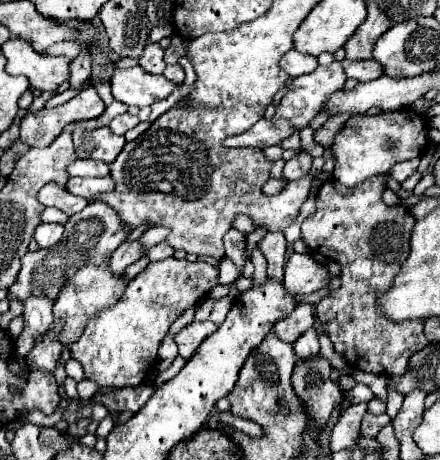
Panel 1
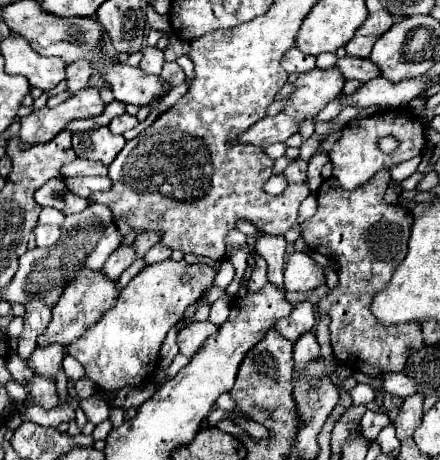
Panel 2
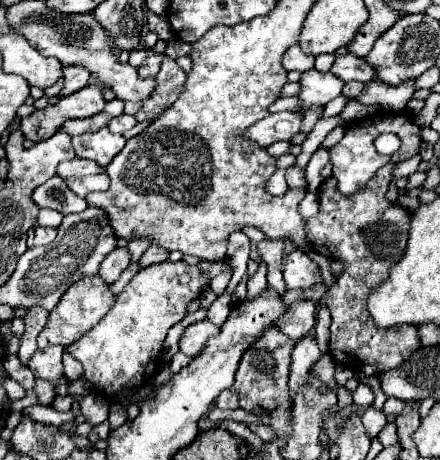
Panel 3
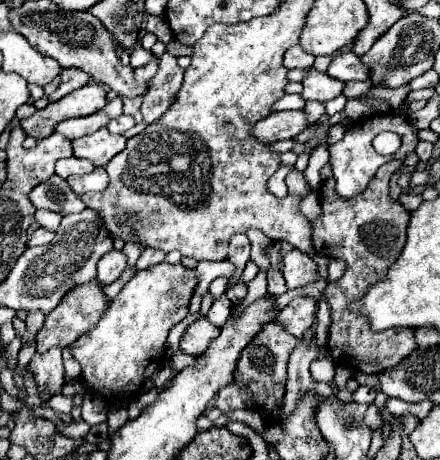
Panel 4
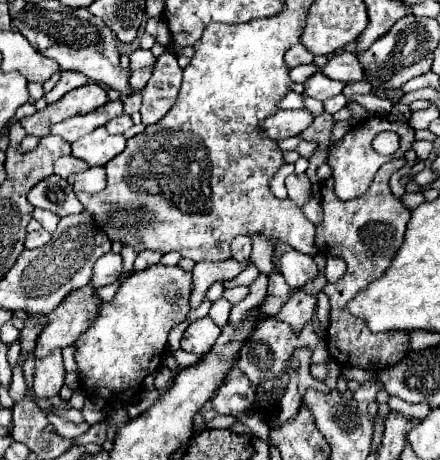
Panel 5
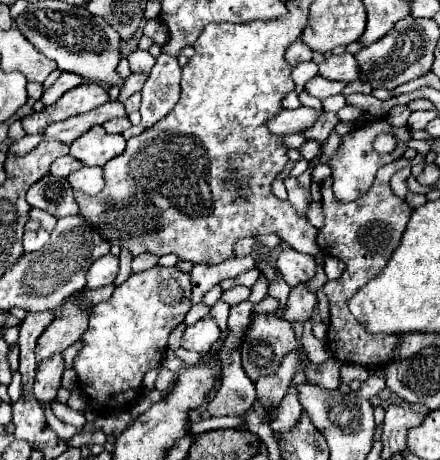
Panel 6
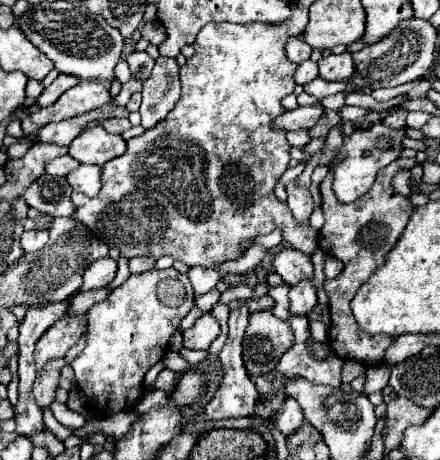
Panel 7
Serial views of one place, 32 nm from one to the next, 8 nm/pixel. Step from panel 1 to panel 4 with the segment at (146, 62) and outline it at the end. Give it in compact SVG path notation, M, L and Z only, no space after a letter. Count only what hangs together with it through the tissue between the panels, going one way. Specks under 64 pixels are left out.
M152 56L146 66L142 66L142 68L136 70L136 80L138 80L138 82L150 80L150 78L156 74L156 70L158 70L158 62L160 62L160 58L158 58L158 56Z

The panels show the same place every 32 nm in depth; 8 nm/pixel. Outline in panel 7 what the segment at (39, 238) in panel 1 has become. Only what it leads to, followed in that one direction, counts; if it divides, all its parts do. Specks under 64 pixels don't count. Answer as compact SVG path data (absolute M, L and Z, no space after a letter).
M28 230L22 234L22 248L26 252L36 252L48 242L48 230Z

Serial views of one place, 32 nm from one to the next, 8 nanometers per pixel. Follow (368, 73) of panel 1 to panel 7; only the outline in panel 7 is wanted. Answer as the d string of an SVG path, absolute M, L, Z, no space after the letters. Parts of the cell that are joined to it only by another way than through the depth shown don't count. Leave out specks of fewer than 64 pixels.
M344 52L340 56L326 56L318 62L320 66L320 78L324 80L342 80L342 82L348 82L354 72L356 72L356 66L354 66L354 60L352 60L352 54L350 52Z

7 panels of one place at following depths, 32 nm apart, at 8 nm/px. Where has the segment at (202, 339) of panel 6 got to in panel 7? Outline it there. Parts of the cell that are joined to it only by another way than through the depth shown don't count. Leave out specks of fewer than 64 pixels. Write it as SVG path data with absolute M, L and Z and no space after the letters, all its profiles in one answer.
M206 312L202 318L196 320L196 324L192 328L188 328L182 336L184 336L184 348L190 350L208 350L210 344L218 338L220 334L220 326L216 322L216 318Z

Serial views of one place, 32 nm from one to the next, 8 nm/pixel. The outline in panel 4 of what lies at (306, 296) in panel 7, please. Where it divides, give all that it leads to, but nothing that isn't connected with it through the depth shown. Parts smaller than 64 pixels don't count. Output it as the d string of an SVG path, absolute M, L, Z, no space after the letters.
M298 296L286 308L280 310L276 320L282 322L288 334L292 334L294 338L302 338L304 332L314 326L314 318L316 318L316 300Z

